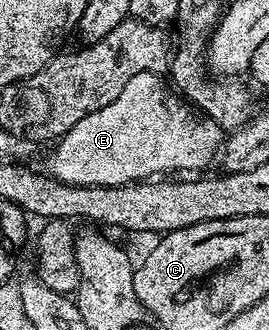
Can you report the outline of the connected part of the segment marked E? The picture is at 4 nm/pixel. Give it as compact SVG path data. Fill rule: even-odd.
M144 71L135 73L135 77L123 85L123 93L119 93L111 105L103 105L103 109L83 117L79 125L56 140L57 148L49 155L47 171L58 183L70 183L72 187L124 187L127 183L169 177L172 171L201 173L216 155L218 158L226 138L226 132L210 115L194 110L162 76Z

